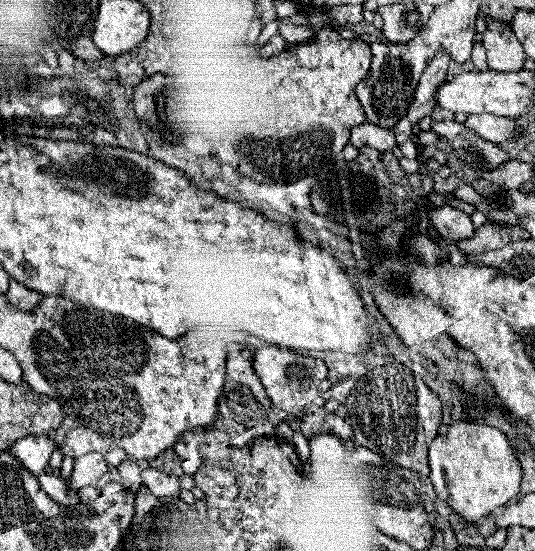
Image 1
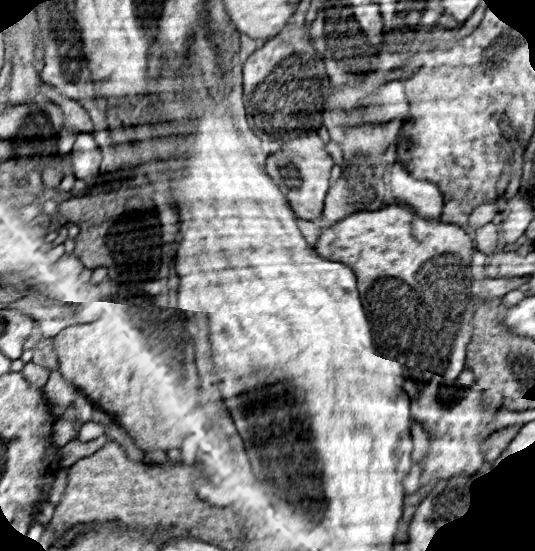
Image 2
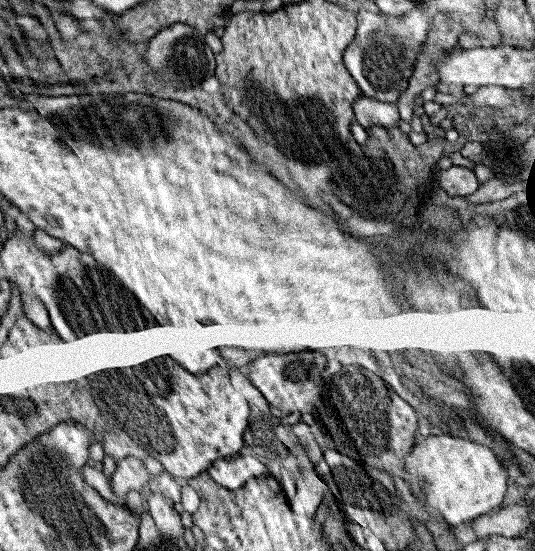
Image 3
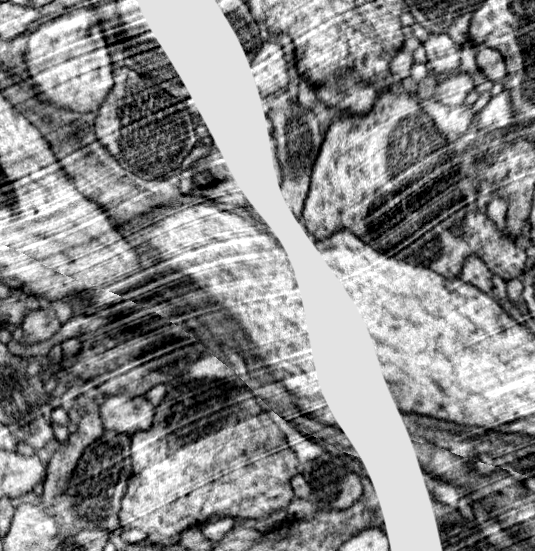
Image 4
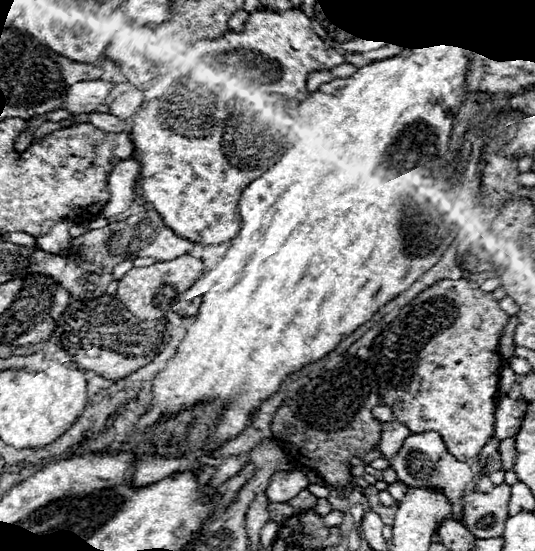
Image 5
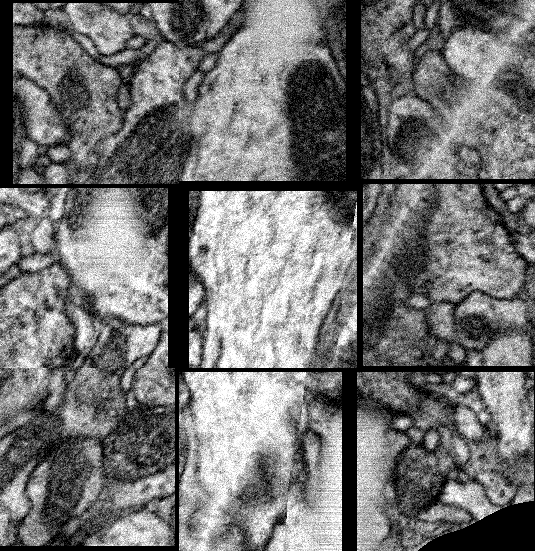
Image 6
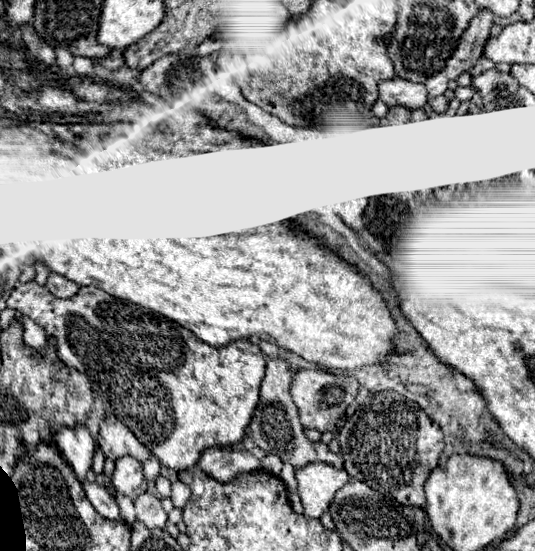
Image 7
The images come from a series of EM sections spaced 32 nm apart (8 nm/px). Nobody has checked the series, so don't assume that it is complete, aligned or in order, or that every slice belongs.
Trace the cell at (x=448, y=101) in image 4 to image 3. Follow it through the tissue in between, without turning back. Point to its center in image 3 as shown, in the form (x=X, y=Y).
(x=132, y=474)

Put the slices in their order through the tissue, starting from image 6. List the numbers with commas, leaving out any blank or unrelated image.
6, 5, 2, 3, 1, 7, 4

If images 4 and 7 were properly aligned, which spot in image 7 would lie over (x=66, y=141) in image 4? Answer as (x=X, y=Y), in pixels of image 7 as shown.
(x=474, y=424)

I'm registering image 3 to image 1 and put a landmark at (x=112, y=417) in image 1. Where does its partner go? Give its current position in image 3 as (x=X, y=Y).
(x=146, y=429)

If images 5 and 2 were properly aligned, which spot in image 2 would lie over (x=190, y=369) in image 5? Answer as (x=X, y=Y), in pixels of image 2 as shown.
(x=221, y=136)

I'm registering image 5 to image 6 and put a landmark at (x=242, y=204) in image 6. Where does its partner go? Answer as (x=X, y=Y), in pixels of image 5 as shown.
(x=311, y=184)

